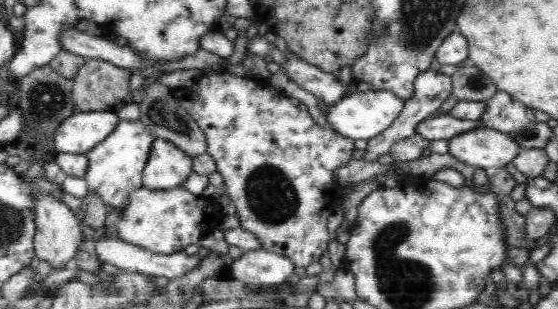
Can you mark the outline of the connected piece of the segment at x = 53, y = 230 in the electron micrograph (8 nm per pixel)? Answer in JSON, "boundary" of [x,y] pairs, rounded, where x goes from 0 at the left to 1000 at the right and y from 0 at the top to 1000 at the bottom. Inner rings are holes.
{"boundary":[[[63,641],[65,686],[65,761],[59,767],[61,825],[75,848],[90,848],[90,864],[115,864],[140,812],[143,786],[147,786],[145,722],[136,706],[134,693],[125,683],[122,663],[115,657],[100,657],[97,641]]]}

